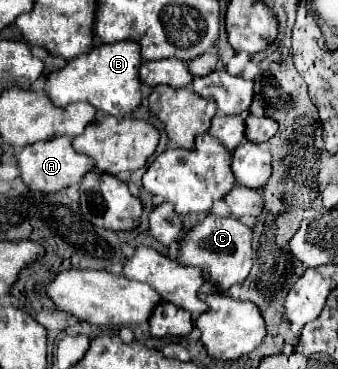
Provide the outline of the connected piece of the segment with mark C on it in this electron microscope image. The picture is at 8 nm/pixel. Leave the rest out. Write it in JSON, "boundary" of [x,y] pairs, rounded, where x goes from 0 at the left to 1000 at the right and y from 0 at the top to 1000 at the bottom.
{"boundary":[[[618,580],[589,612],[547,634],[547,656],[536,661],[536,715],[583,721],[607,737],[612,759],[642,780],[683,780],[689,770],[713,770],[749,721],[749,678],[743,678],[749,623],[713,607],[701,591],[642,591]]]}

